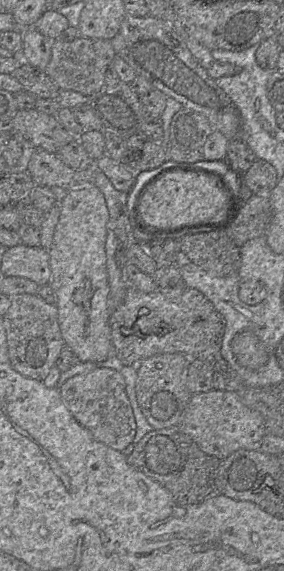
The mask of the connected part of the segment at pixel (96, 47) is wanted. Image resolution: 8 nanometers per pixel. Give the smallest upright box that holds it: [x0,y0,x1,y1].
[44,36,116,97]

